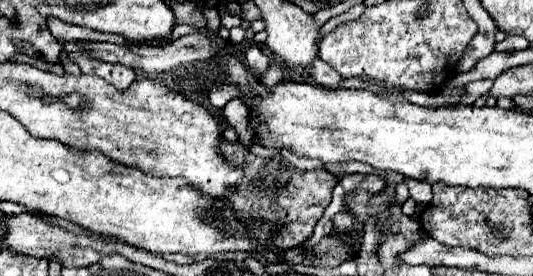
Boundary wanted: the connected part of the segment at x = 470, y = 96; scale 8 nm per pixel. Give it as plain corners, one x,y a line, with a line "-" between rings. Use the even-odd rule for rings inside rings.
479,80
479,82
471,82
471,84
467,86
467,90
465,90
463,104
459,104
459,106
469,106
469,104
473,104
479,96
487,94
487,92
491,90
491,86
493,86
493,80

